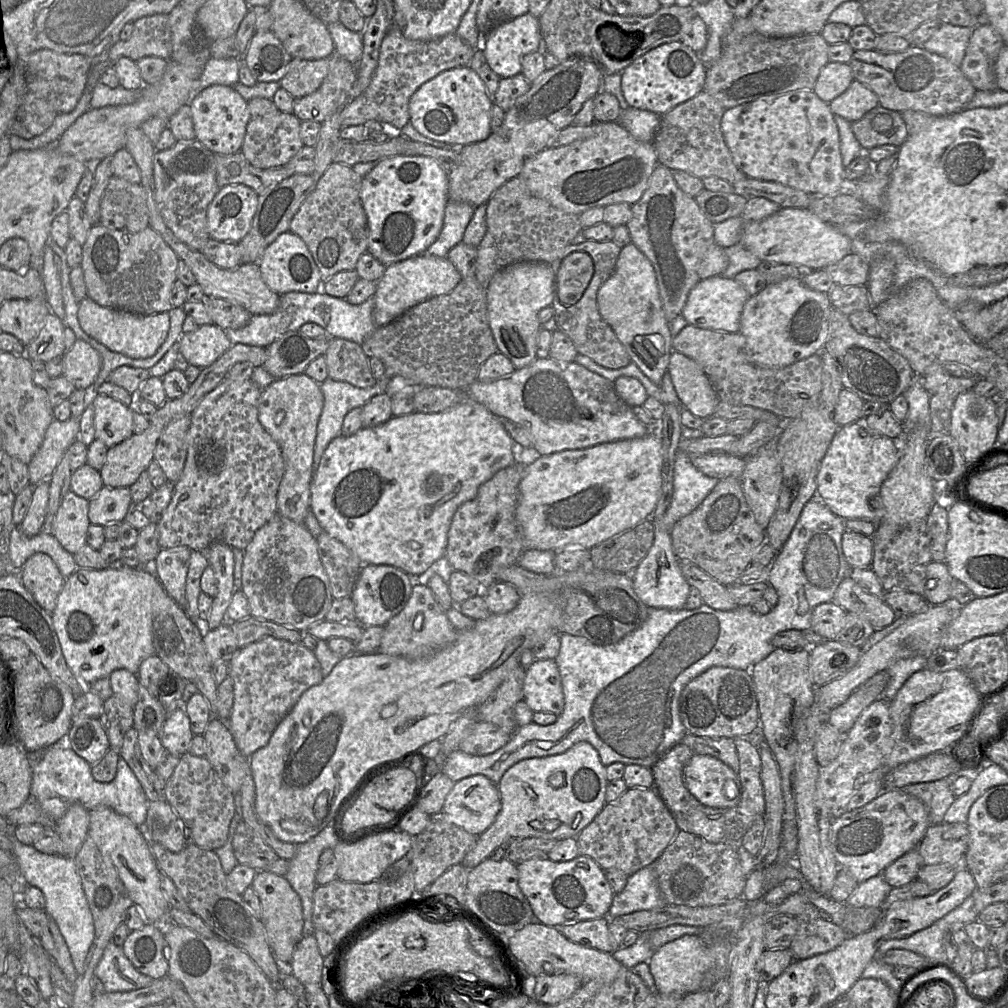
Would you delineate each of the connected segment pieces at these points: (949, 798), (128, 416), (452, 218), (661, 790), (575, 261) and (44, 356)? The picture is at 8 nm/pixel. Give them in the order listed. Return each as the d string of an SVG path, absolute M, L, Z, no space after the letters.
M952 779L911 784L902 791L921 800L929 814L931 825L942 823L944 815L956 799L951 789Z
M91 393L90 405L94 410L95 438L108 448L121 443L134 434L133 412L135 407L126 406L122 402L106 395Z
M449 201L445 209L441 232L436 241L423 254L447 257L451 249L462 241L475 209L466 202Z
M679 742L651 767L654 789L672 814L700 803L688 791L683 781L683 769L693 755L687 745Z
M577 251L567 255L554 276L554 291L562 303L576 304L582 297L594 272L589 254Z
M49 313L36 338L26 345L25 356L31 361L48 362L66 352L63 321Z

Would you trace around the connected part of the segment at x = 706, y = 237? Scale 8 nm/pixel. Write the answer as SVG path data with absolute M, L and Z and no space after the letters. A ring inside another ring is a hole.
M661 163L655 166L648 187L641 198L631 205L631 211L631 219L626 223L631 242L648 258L654 268L664 316L667 322L671 323L681 314L690 290L700 281L699 264L708 248L715 243L714 224L701 212L695 198L678 187L672 171Z

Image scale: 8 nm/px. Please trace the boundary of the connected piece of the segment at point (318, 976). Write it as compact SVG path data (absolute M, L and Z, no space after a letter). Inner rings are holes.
M313 933L303 935L289 962L290 972L305 986L321 985L324 957Z

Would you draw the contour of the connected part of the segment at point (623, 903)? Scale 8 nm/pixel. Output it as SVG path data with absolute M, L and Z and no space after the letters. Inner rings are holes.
M653 862L628 876L624 890L615 894L613 897L608 917L611 920L611 918L616 918L618 916L623 916L640 910L651 910L664 905L669 904L664 903L664 899L659 890Z

